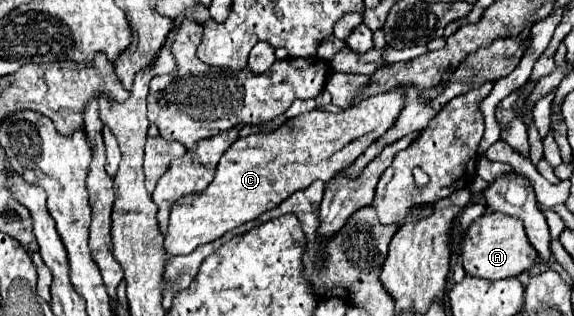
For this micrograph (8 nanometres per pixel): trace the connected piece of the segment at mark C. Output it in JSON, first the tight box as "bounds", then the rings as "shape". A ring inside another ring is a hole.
{"bounds":[164,88,404,256],"shape":[[[402,88],[376,94],[358,106],[338,114],[310,110],[286,120],[272,132],[258,132],[238,138],[220,158],[214,180],[202,190],[182,196],[170,210],[168,230],[164,234],[166,254],[180,256],[194,248],[218,240],[228,230],[256,220],[266,210],[280,206],[294,192],[308,188],[314,180],[328,182],[346,170],[374,140],[378,140],[396,122],[404,106]]]}

